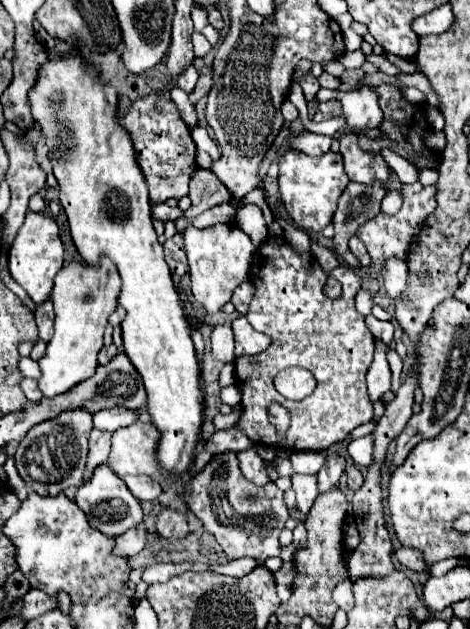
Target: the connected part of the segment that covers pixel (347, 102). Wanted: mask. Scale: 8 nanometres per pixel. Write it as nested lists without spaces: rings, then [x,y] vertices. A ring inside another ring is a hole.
[[[363,85],[361,89],[349,93],[320,88],[316,100],[320,102],[331,99],[341,101],[345,117],[345,127],[333,135],[335,141],[339,141],[345,133],[353,133],[353,129],[373,129],[381,123],[381,109],[371,85]]]

